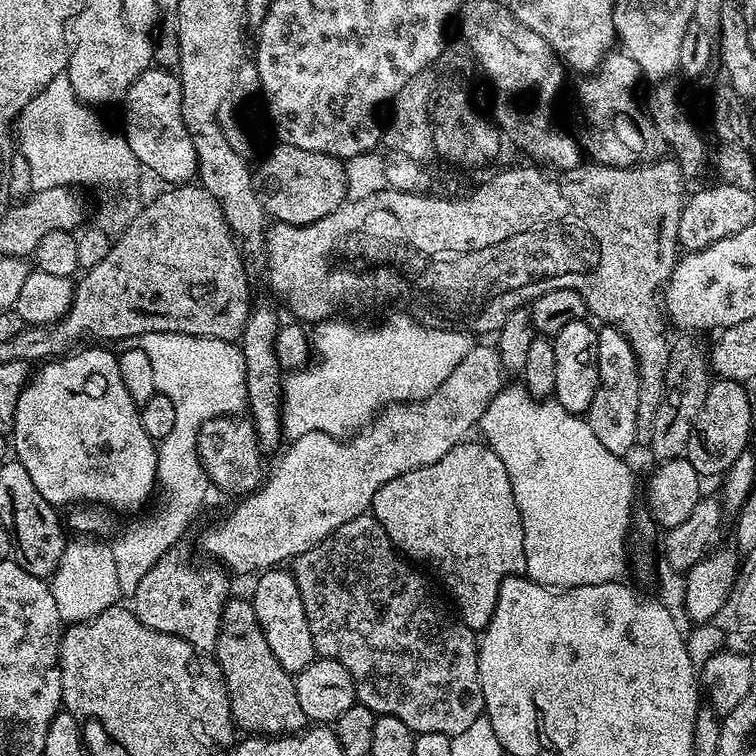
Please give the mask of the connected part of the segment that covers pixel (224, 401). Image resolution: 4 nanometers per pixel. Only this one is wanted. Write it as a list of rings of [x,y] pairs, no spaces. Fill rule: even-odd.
[[[148,332],[139,337],[138,346],[146,352],[154,369],[154,386],[174,402],[174,430],[159,441],[156,454],[156,478],[159,491],[164,491],[164,509],[141,524],[132,524],[110,547],[118,573],[118,590],[121,597],[136,595],[138,582],[171,551],[180,535],[203,506],[204,492],[196,484],[205,483],[204,469],[196,454],[196,439],[201,426],[215,416],[236,416],[248,407],[246,366],[239,347],[184,348],[186,338],[177,332]]]

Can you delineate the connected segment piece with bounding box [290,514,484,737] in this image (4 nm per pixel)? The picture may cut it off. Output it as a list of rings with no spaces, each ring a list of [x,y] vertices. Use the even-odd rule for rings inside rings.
[[[371,514],[346,521],[322,542],[290,561],[316,655],[346,666],[356,687],[357,701],[377,716],[393,716],[406,722],[414,734],[433,732],[454,737],[484,715],[482,682],[478,678],[478,636],[432,597],[427,582],[415,570],[396,551],[386,530]]]

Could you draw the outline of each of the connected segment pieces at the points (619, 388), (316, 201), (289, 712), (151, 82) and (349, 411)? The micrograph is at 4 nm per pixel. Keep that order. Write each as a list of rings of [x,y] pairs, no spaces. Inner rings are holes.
[[[604,326],[597,331],[596,349],[598,350],[598,388],[594,402],[590,402],[586,419],[594,438],[610,450],[610,454],[627,457],[631,448],[637,447],[638,430],[638,370],[634,350],[630,342],[611,326]]]
[[[277,143],[275,147],[261,162],[260,169],[257,167],[254,172],[256,193],[265,217],[282,224],[313,224],[345,203],[348,195],[347,174],[345,161],[339,156],[282,143]]]
[[[230,598],[224,603],[214,659],[224,675],[226,690],[230,698],[232,723],[236,725],[237,729],[244,731],[245,728],[245,733],[258,736],[290,736],[305,731],[309,719],[298,702],[293,673],[284,669],[282,662],[278,662],[278,658],[274,658],[270,645],[266,643],[266,634],[262,634],[262,626],[258,626],[258,614],[254,614],[251,599]]]
[[[159,66],[148,68],[130,86],[122,101],[122,107],[124,107],[122,135],[127,140],[130,150],[134,150],[134,158],[138,158],[141,169],[148,171],[149,168],[158,179],[165,180],[165,185],[168,186],[189,183],[196,176],[196,151],[182,118],[182,90],[179,75],[175,71],[167,72]]]
[[[398,312],[385,324],[376,324],[373,328],[343,324],[340,318],[319,321],[315,325],[316,333],[310,336],[314,363],[289,371],[282,380],[280,422],[283,435],[289,441],[311,432],[325,432],[337,438],[347,438],[368,427],[374,417],[388,405],[424,400],[434,394],[434,390],[438,390],[438,386],[450,378],[454,366],[466,358],[474,343],[473,337],[463,330],[453,330],[448,326],[425,326],[417,322],[415,317],[408,316]]]

